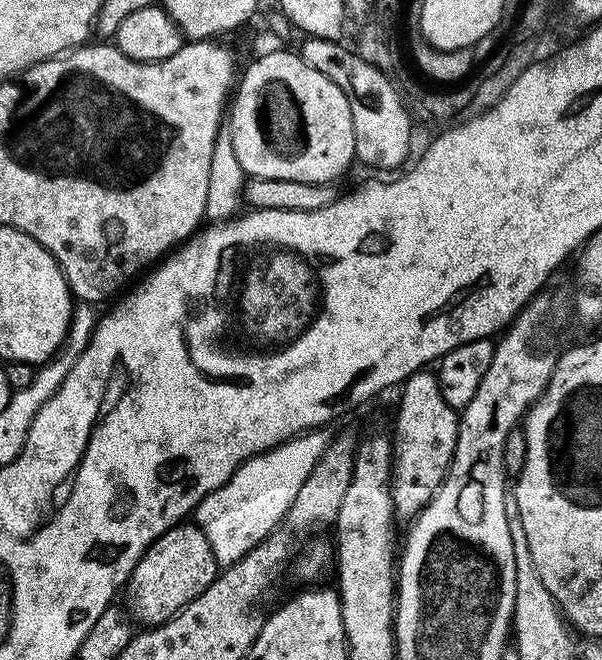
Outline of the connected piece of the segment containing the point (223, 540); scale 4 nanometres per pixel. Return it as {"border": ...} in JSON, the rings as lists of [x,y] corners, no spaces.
{"border":[[[324,430],[301,432],[285,444],[250,457],[223,486],[202,498],[194,513],[194,523],[206,534],[206,542],[210,542],[210,550],[214,550],[214,558],[221,569],[254,550],[254,546],[261,544],[283,520],[298,490],[302,490],[302,482],[306,482],[310,470],[314,470],[326,450],[330,439],[326,433]]]}

